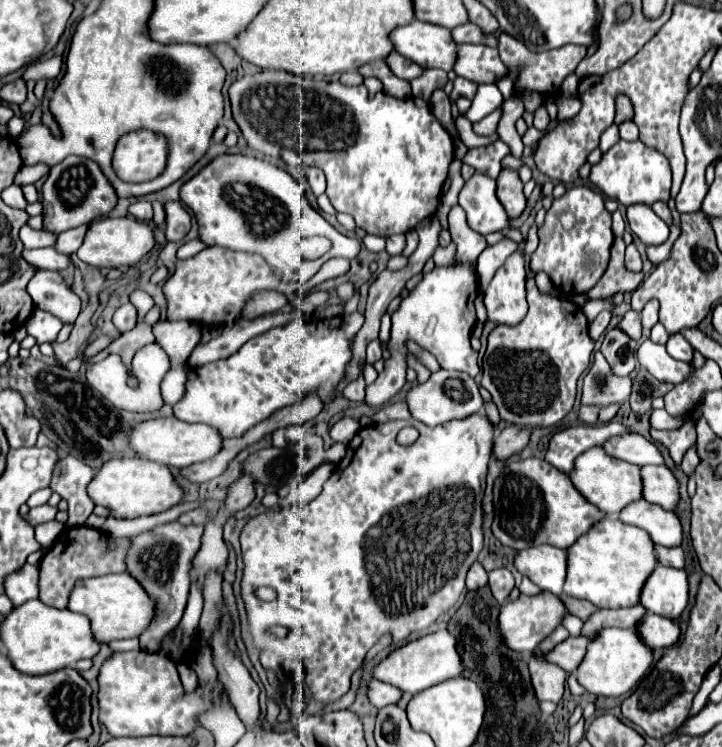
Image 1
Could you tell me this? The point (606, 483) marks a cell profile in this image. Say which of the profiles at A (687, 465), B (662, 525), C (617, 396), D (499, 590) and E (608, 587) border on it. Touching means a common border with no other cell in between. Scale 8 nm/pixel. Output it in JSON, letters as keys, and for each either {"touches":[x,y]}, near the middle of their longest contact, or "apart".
{"A":"apart","B":{"touches":[627,504]},"C":"apart","D":"apart","E":{"touches":[610,516]}}

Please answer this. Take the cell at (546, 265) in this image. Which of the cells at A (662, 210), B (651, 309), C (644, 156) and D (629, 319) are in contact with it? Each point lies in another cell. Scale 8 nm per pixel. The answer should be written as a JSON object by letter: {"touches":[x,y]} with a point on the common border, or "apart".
{"A":"apart","B":"apart","C":{"touches":[598,191]},"D":"apart"}

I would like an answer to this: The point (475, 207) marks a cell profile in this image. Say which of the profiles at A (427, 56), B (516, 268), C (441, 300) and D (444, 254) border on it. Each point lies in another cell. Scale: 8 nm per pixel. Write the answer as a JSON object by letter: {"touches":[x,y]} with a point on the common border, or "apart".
{"A":"apart","B":"apart","C":{"touches":[467,221]},"D":"apart"}

